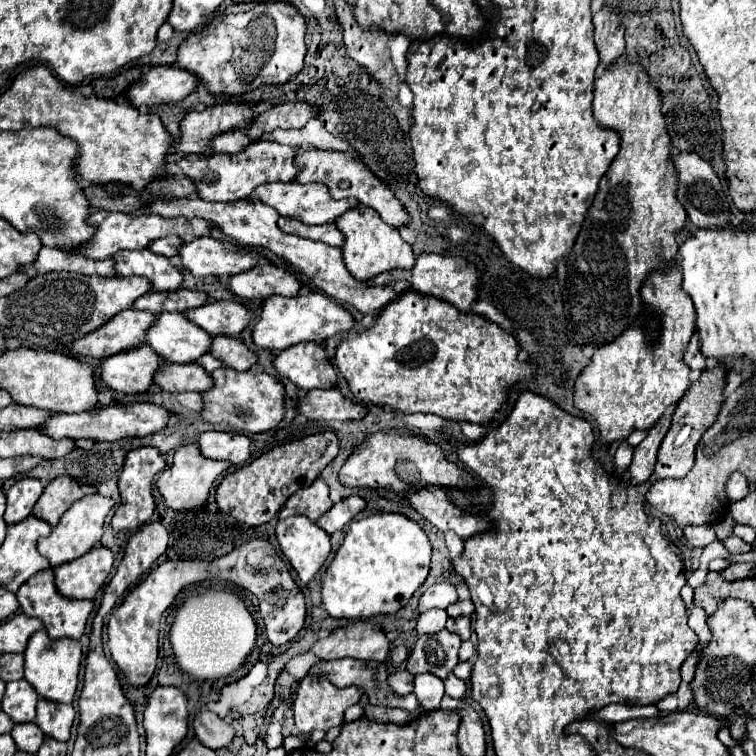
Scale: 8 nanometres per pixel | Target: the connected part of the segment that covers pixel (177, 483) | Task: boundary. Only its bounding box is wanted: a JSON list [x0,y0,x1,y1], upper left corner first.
[157,445,231,509]

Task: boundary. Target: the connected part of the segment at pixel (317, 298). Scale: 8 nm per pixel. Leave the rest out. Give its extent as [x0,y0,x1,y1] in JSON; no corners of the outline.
[253,293,353,351]

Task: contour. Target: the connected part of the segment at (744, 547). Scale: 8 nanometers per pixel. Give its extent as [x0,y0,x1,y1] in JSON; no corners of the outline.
[723,535,751,555]

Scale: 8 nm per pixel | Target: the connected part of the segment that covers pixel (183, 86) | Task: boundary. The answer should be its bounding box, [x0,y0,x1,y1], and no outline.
[127,65,197,107]

